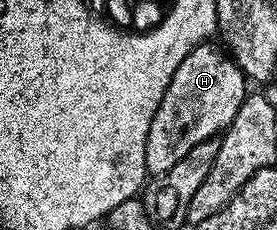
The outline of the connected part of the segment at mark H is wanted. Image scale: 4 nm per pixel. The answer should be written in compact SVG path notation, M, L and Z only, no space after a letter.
M207 41L201 43L199 47L193 47L188 53L188 57L184 57L184 61L180 61L176 73L172 73L172 81L152 117L152 125L148 129L146 169L151 176L163 175L196 145L200 145L205 139L225 131L229 127L232 117L236 117L240 105L246 100L248 94L247 77L242 74L241 69L221 46L213 47L212 44L213 42Z

